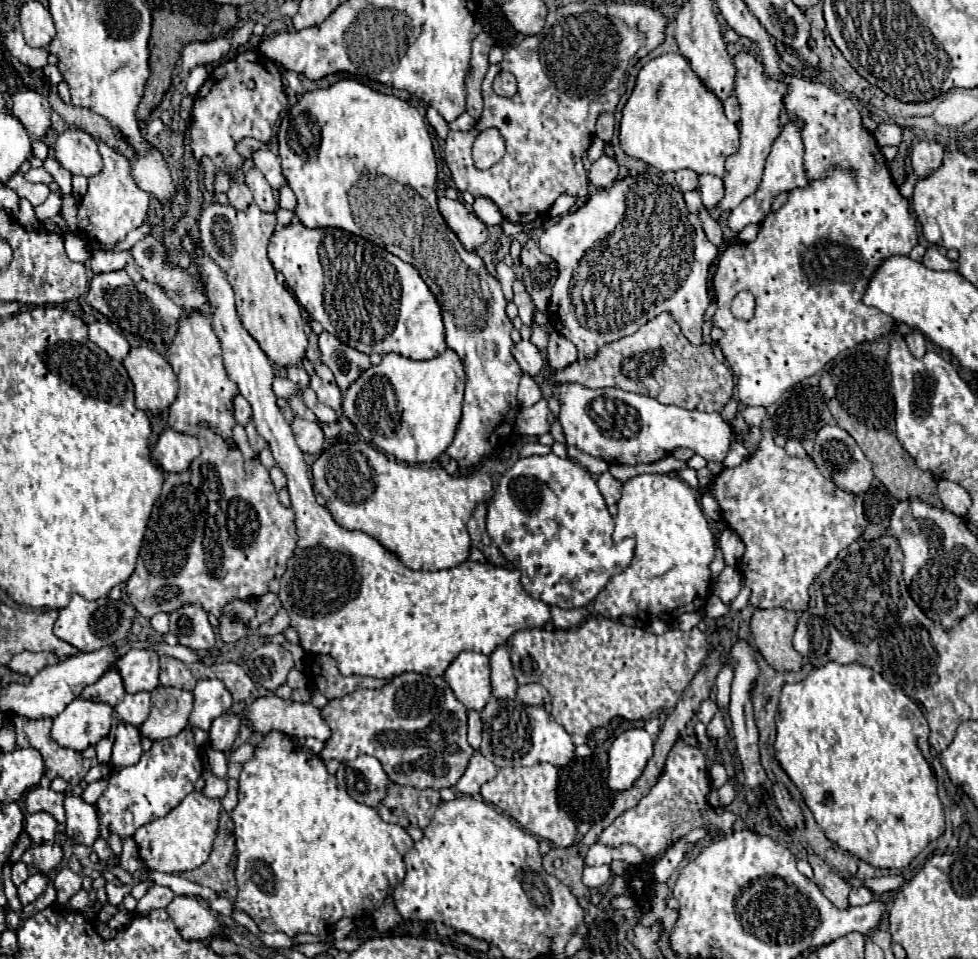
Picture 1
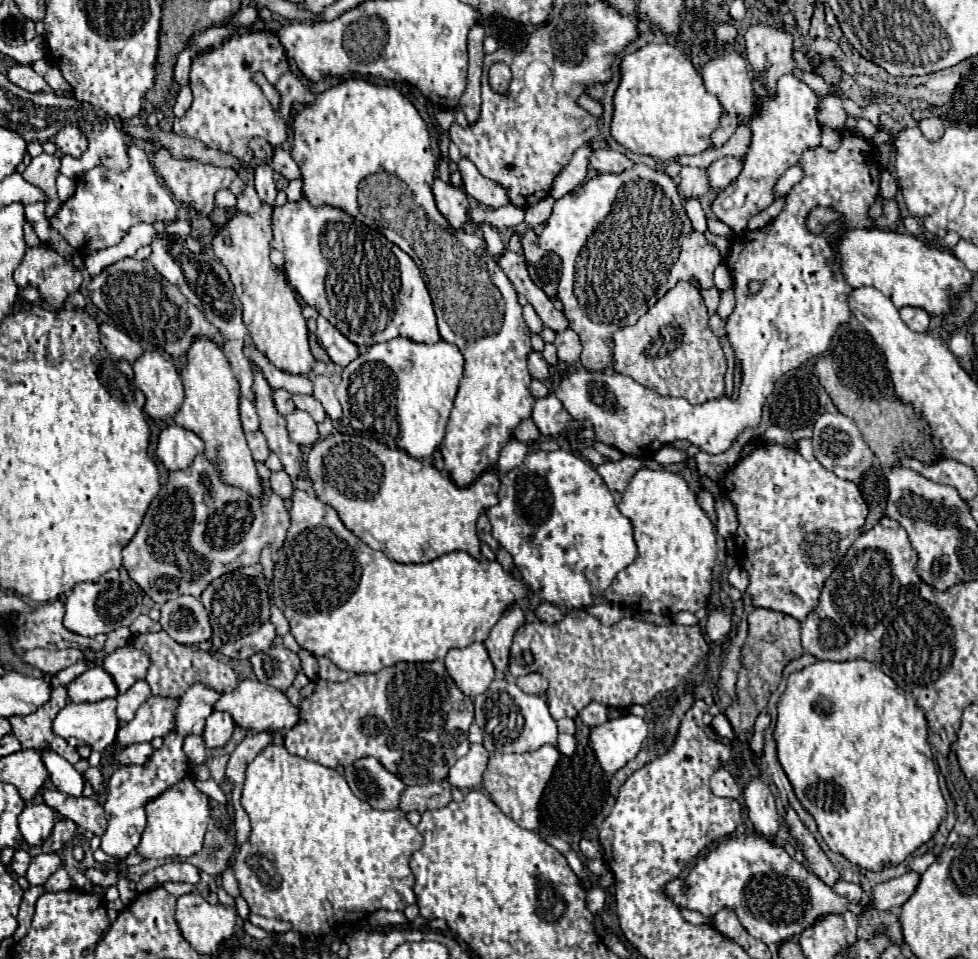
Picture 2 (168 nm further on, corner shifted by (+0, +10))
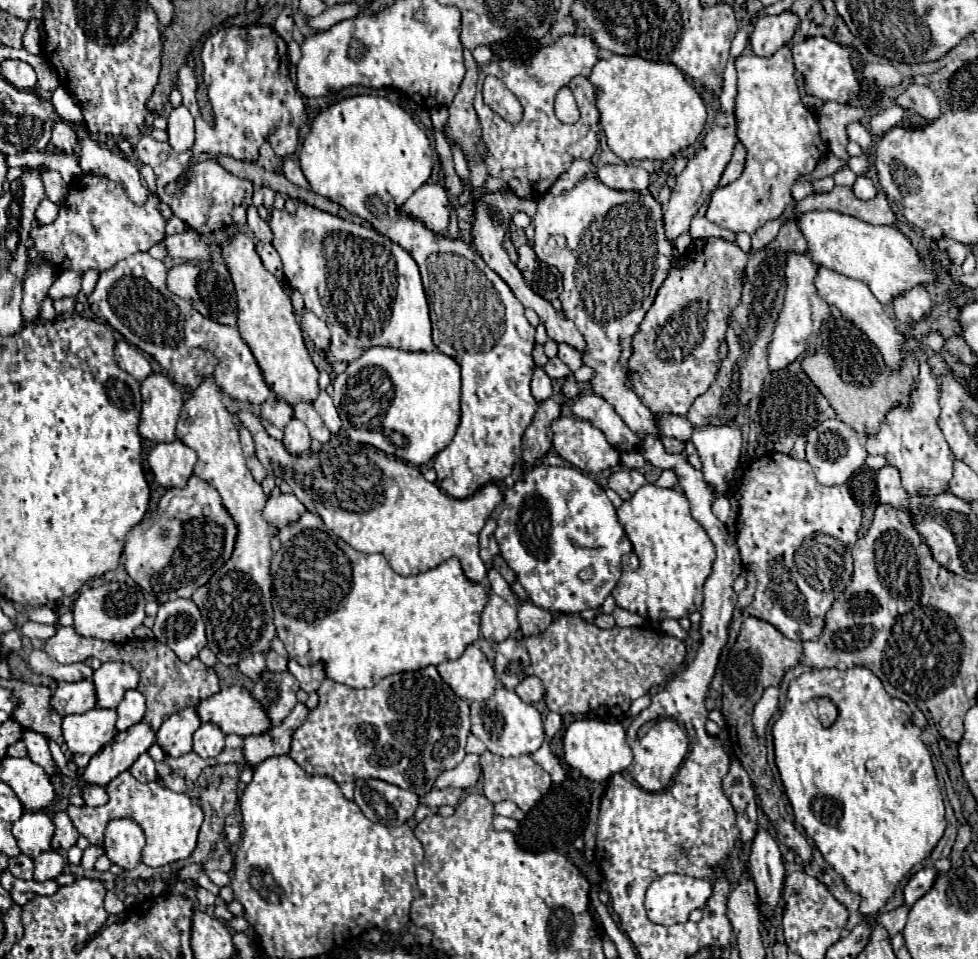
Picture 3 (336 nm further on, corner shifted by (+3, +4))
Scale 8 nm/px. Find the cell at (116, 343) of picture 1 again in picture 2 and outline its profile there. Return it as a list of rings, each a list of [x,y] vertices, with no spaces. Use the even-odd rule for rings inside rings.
[[[101,324],[99,332],[101,332],[101,342],[107,348],[107,352],[113,356],[113,360],[127,360],[129,364],[133,364],[143,354],[141,344],[131,340],[125,332],[117,330],[115,326]]]

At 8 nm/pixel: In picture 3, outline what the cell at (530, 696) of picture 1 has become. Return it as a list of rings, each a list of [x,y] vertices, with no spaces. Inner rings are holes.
[[[528,676],[516,686],[516,694],[528,704],[536,704],[544,698],[544,684],[536,676]]]

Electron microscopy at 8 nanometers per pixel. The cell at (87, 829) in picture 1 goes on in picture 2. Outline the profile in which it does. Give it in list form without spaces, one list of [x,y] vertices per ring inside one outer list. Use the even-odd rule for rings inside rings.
[[[47,748],[47,750],[41,750],[41,760],[45,764],[45,770],[47,770],[51,782],[55,784],[55,788],[59,792],[65,792],[69,796],[81,796],[83,778],[63,756],[59,756],[57,752],[51,752]]]

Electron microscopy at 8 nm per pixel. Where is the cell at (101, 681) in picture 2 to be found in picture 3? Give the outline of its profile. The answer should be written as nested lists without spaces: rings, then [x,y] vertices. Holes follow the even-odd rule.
[[[92,680],[60,684],[52,698],[52,708],[62,714],[84,714],[96,708],[96,688]]]

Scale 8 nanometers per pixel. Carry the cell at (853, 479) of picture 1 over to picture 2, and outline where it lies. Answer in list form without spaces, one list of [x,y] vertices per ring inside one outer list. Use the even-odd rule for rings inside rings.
[[[825,412],[815,422],[813,452],[823,468],[831,470],[837,478],[843,478],[843,480],[859,480],[863,476],[863,472],[867,472],[871,468],[871,462],[873,462],[873,452],[871,452],[869,444],[863,440],[857,424],[851,418],[843,416],[841,412],[837,412],[837,414]]]

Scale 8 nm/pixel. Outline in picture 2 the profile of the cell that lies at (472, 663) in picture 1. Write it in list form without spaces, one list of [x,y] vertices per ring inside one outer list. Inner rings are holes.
[[[473,642],[461,650],[449,650],[445,656],[445,668],[459,690],[469,698],[483,694],[495,676],[491,658],[481,642]]]

